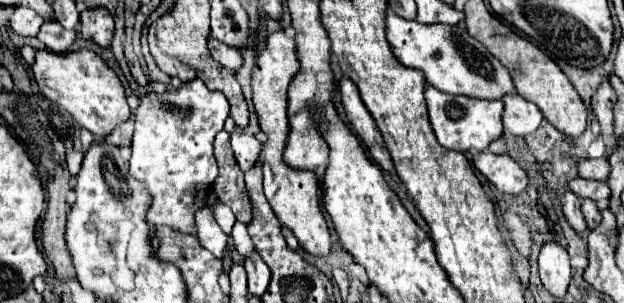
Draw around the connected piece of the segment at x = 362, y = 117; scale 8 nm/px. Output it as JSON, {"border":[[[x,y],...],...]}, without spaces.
{"border":[[[341,77],[341,83],[339,83],[339,89],[341,89],[341,101],[343,101],[343,107],[345,107],[345,115],[347,115],[347,121],[351,123],[351,127],[355,129],[355,133],[359,135],[359,139],[365,143],[365,147],[369,149],[371,157],[385,169],[393,175],[393,179],[399,183],[397,175],[395,175],[395,169],[393,169],[393,161],[389,157],[389,151],[383,143],[383,137],[371,117],[371,113],[367,111],[367,107],[363,105],[361,97],[359,97],[359,91],[357,91],[357,85],[349,79],[349,77]]]}

